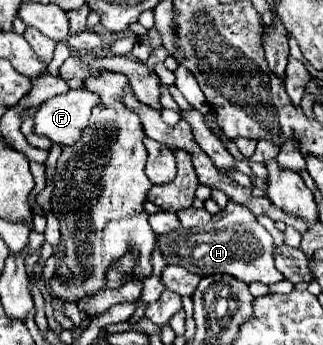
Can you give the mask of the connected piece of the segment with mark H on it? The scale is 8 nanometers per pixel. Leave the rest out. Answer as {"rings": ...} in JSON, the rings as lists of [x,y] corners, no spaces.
{"rings":[[[233,200],[227,202],[225,210],[211,220],[209,224],[193,230],[173,230],[157,236],[157,248],[163,254],[167,264],[177,264],[187,268],[197,276],[211,274],[229,274],[243,282],[263,282],[275,284],[283,280],[283,274],[275,268],[273,262],[273,238],[271,234],[257,222],[251,210]]]}

